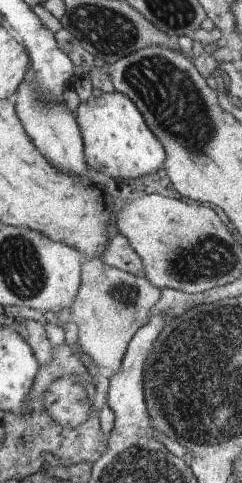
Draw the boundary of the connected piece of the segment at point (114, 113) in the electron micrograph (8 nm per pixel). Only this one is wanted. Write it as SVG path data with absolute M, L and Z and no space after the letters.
M121 92L91 95L78 105L76 118L82 133L85 159L96 172L108 178L140 178L160 170L166 155L136 105Z

